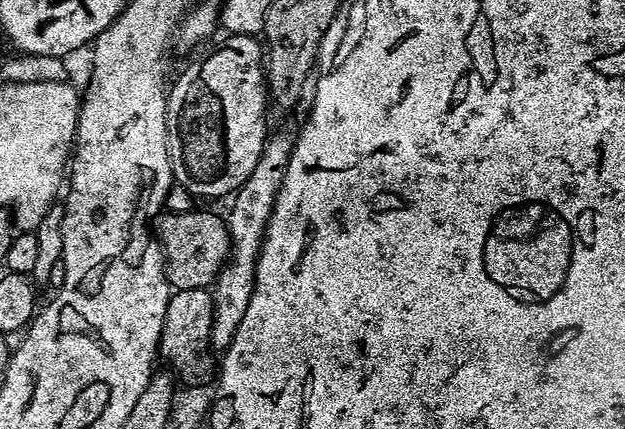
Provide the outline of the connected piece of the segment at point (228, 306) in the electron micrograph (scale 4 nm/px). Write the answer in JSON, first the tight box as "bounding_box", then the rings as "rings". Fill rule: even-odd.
{"bounding_box":[208,132,295,350],"rings":[[[286,132],[267,139],[260,154],[260,162],[256,162],[256,170],[252,170],[252,174],[248,174],[246,181],[233,193],[234,205],[231,206],[230,213],[225,213],[226,226],[230,229],[230,259],[218,271],[218,278],[212,285],[214,321],[210,324],[210,332],[208,331],[209,343],[214,343],[218,350],[224,350],[230,345],[244,318],[244,310],[248,310],[248,302],[254,289],[258,255],[262,253],[262,238],[266,235],[270,211],[274,209],[274,200],[278,197],[278,187],[282,185],[294,149],[294,141],[295,137]]]}

